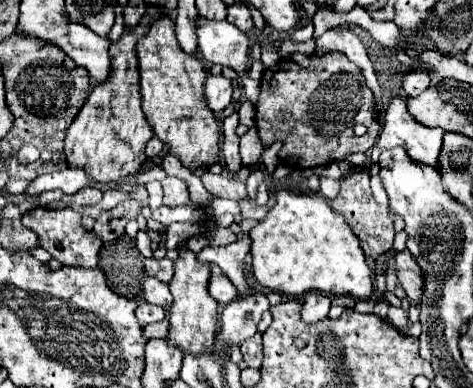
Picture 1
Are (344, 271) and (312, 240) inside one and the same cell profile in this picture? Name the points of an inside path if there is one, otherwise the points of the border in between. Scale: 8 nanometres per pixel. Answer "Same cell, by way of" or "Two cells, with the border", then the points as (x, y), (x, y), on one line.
Same cell, by way of (331, 252)

